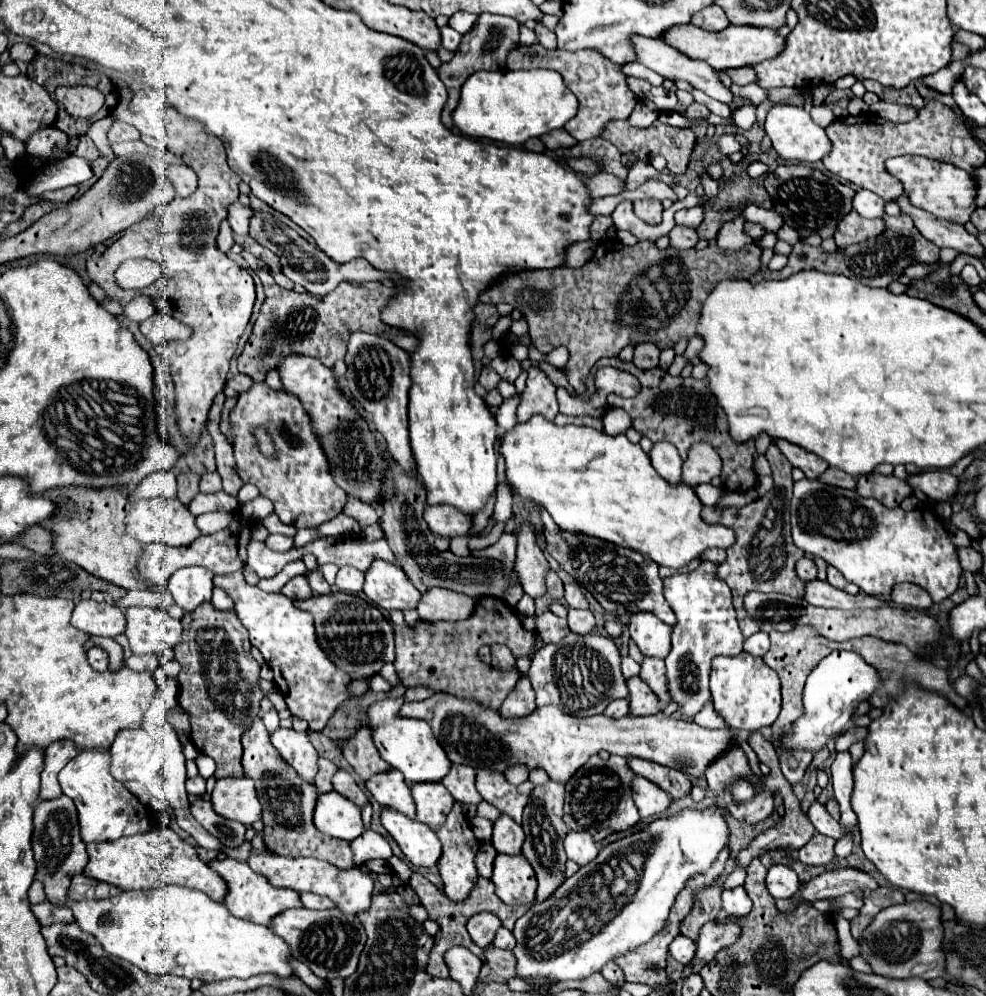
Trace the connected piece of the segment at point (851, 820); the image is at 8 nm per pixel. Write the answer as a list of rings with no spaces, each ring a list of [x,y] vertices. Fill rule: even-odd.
[[[849,751],[838,752],[831,767],[831,780],[834,790],[834,797],[840,805],[840,811],[842,811],[842,819],[840,819],[840,825],[850,831],[858,819],[856,819],[856,813],[852,811],[852,805],[850,805],[850,795],[852,795],[854,783],[852,775],[852,759]]]

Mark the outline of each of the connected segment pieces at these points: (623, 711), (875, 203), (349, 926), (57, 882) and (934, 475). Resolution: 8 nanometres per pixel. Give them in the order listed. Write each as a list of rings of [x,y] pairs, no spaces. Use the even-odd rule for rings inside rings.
[[[616,699],[616,701],[612,701],[612,703],[606,707],[606,711],[604,711],[606,717],[614,717],[614,719],[620,719],[620,717],[624,717],[624,715],[628,715],[628,713],[630,713],[630,707],[628,707],[628,701],[626,701],[626,699]]]
[[[858,189],[854,195],[854,209],[866,219],[876,219],[884,215],[884,199],[868,189]]]
[[[288,909],[280,915],[276,915],[270,923],[270,929],[286,939],[290,945],[292,957],[302,961],[314,975],[320,979],[346,979],[350,977],[356,967],[360,953],[364,949],[364,927],[356,915],[344,915],[338,909],[328,911],[310,911],[310,909]]]
[[[66,795],[50,801],[38,801],[34,809],[34,835],[32,835],[32,851],[36,859],[36,879],[44,883],[44,893],[50,903],[62,905],[66,901],[66,891],[74,875],[82,873],[88,855],[86,845],[80,839],[76,807],[72,799]]]
[[[926,471],[920,475],[910,475],[910,487],[922,489],[934,501],[952,499],[958,493],[958,477],[948,471]]]

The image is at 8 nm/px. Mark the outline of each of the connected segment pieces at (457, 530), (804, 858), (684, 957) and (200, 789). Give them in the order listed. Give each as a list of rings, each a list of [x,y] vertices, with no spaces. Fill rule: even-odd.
[[[428,505],[424,511],[424,519],[436,535],[442,537],[458,537],[458,535],[472,535],[474,531],[474,519],[468,519],[462,511],[456,511],[456,507],[448,505]]]
[[[814,835],[808,845],[804,845],[798,851],[798,859],[806,865],[826,865],[834,859],[834,839],[828,839],[824,835]]]
[[[678,935],[672,943],[670,943],[670,955],[682,963],[682,965],[690,965],[694,961],[696,955],[696,943],[684,935]]]
[[[186,761],[186,769],[188,769],[188,775],[186,775],[186,791],[190,795],[204,795],[206,793],[206,781],[200,777],[198,773],[198,767],[194,761]]]

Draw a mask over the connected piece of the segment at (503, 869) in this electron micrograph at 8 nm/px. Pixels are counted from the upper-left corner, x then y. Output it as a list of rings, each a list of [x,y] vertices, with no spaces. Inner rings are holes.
[[[496,855],[492,883],[496,885],[496,895],[508,905],[530,907],[534,903],[536,877],[524,855]]]

